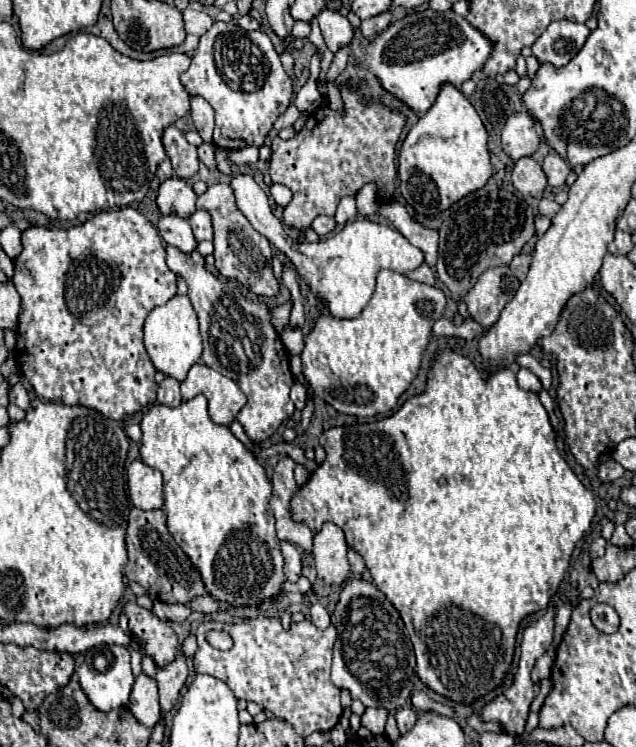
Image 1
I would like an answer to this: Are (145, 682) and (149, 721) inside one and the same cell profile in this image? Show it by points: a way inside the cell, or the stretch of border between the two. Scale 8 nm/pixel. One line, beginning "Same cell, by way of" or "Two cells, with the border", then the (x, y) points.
Same cell, by way of (143, 696), (147, 718)

